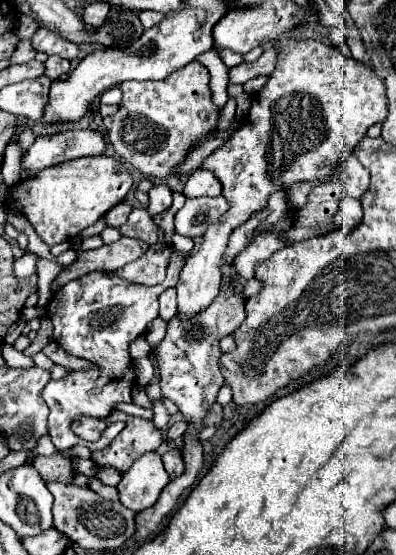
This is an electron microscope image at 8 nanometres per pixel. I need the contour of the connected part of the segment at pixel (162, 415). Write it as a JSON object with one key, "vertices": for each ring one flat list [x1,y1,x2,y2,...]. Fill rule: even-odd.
{"vertices":[[161,398,153,402,153,412,155,412,155,418,153,418,153,424,155,424,157,428,161,428,161,430,163,430,163,428,167,426,167,422,171,420,171,416,169,416,169,412,167,412,167,408,163,406,163,402,161,402]]}

